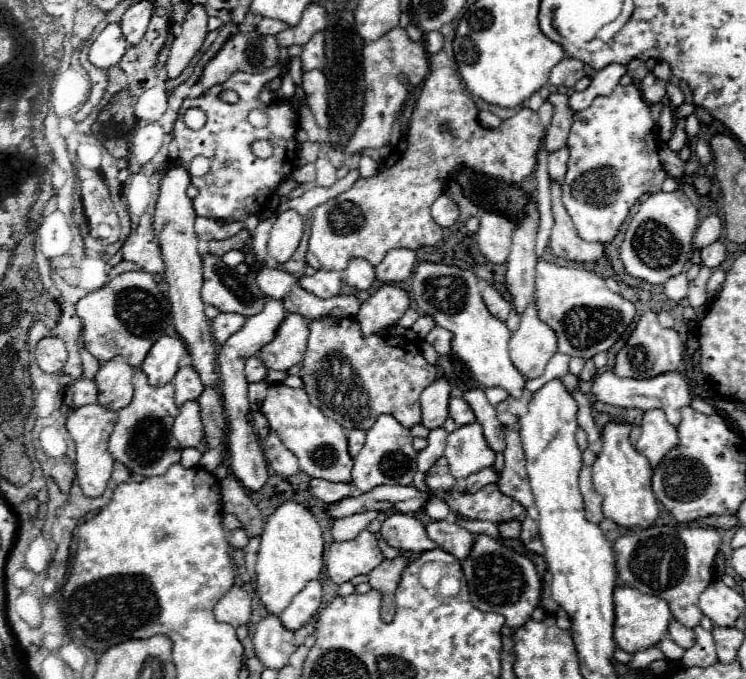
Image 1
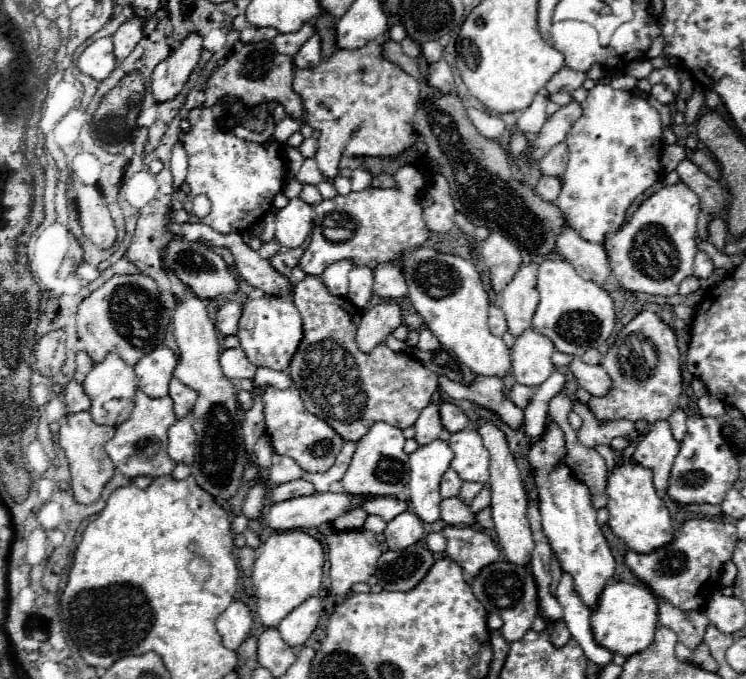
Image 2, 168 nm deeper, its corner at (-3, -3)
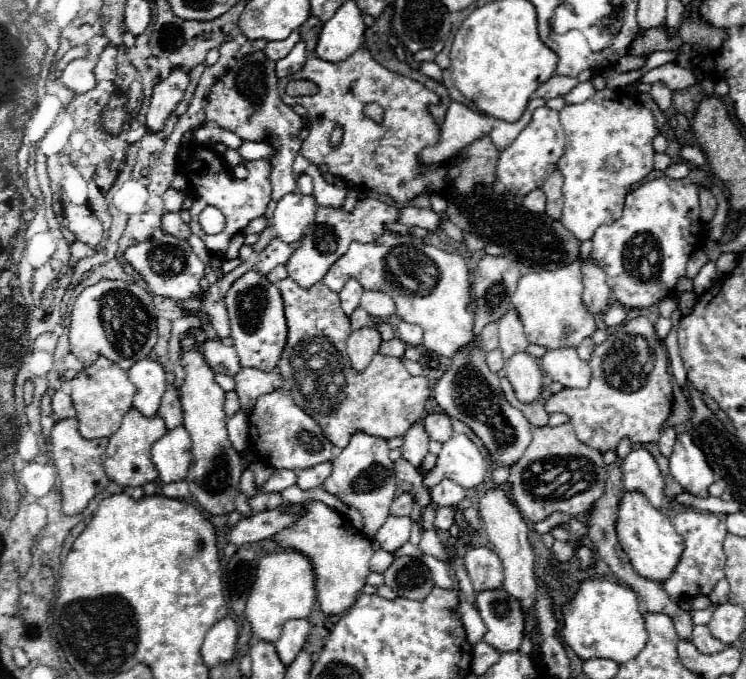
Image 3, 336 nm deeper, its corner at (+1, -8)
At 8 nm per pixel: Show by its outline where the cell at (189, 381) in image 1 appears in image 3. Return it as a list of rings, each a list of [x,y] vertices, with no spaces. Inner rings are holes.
[[[172,373],[168,375],[168,387],[166,387],[166,393],[162,397],[162,405],[160,405],[158,415],[166,421],[168,429],[174,429],[182,423],[182,405],[180,405],[178,391],[174,387],[174,375]]]

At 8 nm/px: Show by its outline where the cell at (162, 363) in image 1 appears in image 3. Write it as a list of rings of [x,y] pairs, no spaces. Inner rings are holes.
[[[144,359],[138,361],[128,369],[130,381],[136,385],[136,395],[134,395],[134,407],[146,415],[154,417],[160,407],[160,399],[166,389],[166,371],[158,361]]]

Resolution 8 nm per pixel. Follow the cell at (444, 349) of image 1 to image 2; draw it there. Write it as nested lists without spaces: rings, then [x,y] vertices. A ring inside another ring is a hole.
[[[428,328],[420,330],[420,342],[418,342],[418,350],[436,350],[440,346],[440,342],[432,336],[432,332]]]

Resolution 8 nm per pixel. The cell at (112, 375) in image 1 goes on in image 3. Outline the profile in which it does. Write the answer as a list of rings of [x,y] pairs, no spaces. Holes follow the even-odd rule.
[[[100,357],[94,365],[82,369],[70,381],[70,397],[76,409],[76,419],[80,423],[82,437],[98,439],[98,437],[110,437],[112,433],[116,433],[126,411],[132,407],[134,393],[136,389],[128,379],[128,373],[106,357]]]

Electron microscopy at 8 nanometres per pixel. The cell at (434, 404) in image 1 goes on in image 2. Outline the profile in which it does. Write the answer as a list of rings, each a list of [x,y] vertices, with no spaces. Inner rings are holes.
[[[428,404],[422,414],[418,416],[414,428],[416,428],[416,436],[414,440],[418,442],[418,446],[426,446],[430,442],[434,442],[440,432],[442,432],[442,422],[440,422],[440,416],[438,416],[438,404]]]

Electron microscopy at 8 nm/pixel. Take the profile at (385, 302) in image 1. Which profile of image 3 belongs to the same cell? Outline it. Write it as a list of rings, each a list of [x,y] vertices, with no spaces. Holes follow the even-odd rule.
[[[362,327],[362,329],[354,331],[348,337],[348,345],[346,345],[352,367],[356,371],[362,371],[372,361],[380,343],[382,343],[382,337],[380,337],[380,331],[376,327]]]

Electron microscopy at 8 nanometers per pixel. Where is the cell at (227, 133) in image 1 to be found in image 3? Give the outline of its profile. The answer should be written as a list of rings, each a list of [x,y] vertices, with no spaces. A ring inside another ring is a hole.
[[[198,143],[196,149],[192,151],[190,155],[190,161],[188,165],[184,167],[184,175],[186,179],[190,181],[192,185],[192,195],[194,195],[194,203],[190,207],[190,215],[192,215],[192,221],[190,221],[190,229],[192,233],[196,233],[208,247],[208,251],[212,255],[224,255],[230,239],[240,233],[252,219],[256,217],[262,217],[268,203],[270,203],[270,171],[272,171],[272,165],[268,159],[258,159],[258,161],[244,161],[244,167],[248,169],[248,177],[246,179],[234,179],[228,171],[228,167],[224,165],[222,157],[218,153],[214,153],[212,149],[208,149],[206,145]],[[204,207],[216,207],[224,213],[226,217],[226,227],[222,233],[218,235],[208,235],[202,231],[200,223],[198,223],[198,217],[202,213]]]

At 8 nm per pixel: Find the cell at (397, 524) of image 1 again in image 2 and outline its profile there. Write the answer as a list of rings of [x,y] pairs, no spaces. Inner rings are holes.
[[[406,510],[406,512],[398,514],[394,520],[390,520],[384,530],[386,544],[390,550],[408,548],[408,546],[416,544],[422,538],[422,534],[424,534],[422,522],[410,510]]]

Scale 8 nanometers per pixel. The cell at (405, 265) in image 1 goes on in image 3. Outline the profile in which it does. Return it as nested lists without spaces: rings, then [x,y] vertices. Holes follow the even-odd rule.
[[[364,291],[360,307],[366,313],[370,313],[374,317],[380,317],[380,319],[390,317],[396,311],[394,299],[388,293],[384,293],[384,291]]]

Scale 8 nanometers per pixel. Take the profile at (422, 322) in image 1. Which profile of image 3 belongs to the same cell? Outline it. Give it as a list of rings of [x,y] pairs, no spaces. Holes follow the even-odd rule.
[[[392,339],[392,341],[384,341],[380,345],[380,353],[382,355],[392,355],[392,357],[402,357],[406,351],[406,343],[400,339]]]

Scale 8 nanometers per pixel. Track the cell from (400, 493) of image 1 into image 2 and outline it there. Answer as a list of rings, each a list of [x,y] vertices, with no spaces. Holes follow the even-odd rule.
[[[316,492],[310,496],[272,504],[266,514],[266,524],[274,532],[318,528],[324,522],[334,522],[334,518],[346,514],[350,508],[360,506],[360,502],[360,496]]]

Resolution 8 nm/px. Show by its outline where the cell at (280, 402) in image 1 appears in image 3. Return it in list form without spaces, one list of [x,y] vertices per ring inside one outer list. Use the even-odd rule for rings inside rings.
[[[276,389],[268,395],[258,397],[248,423],[254,451],[276,469],[310,469],[318,463],[334,459],[334,445],[326,439],[318,423],[292,401],[288,389]]]

